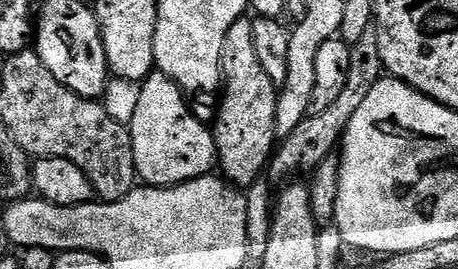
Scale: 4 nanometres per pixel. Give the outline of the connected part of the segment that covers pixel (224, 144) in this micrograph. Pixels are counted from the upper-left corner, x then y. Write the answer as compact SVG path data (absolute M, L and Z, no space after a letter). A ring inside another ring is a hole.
M243 17L227 29L227 41L223 41L221 74L223 94L219 99L216 116L211 124L213 140L217 146L217 163L220 174L234 188L248 189L262 178L275 151L277 86L267 77L259 56L255 53L255 41L251 41L253 19Z

